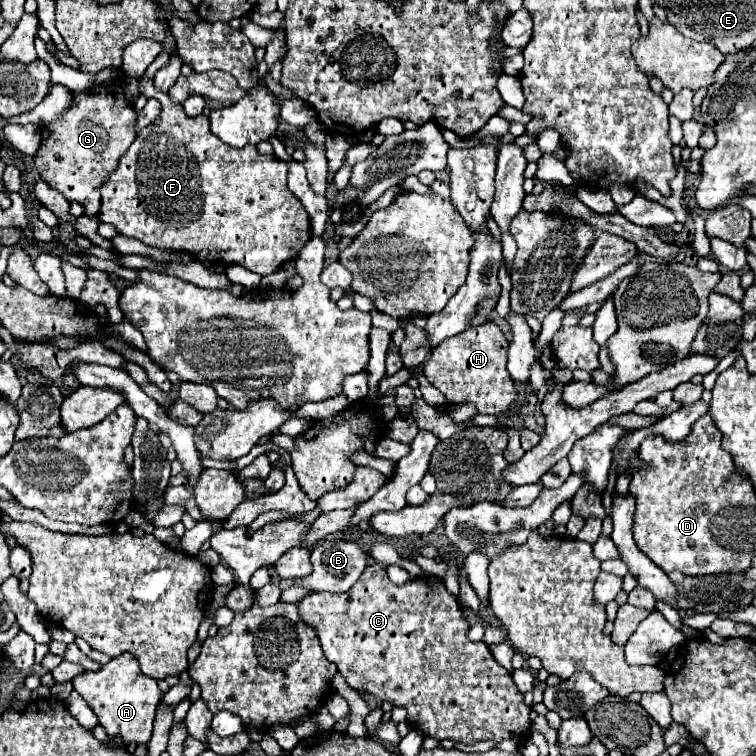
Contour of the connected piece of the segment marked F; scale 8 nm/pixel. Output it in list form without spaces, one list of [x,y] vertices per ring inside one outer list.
[[[140,78],[138,80],[138,88],[140,88],[140,94],[146,96],[146,98],[156,98],[160,104],[162,104],[162,112],[158,116],[158,120],[154,124],[150,124],[148,128],[142,128],[136,136],[136,140],[132,142],[132,146],[128,148],[128,152],[120,158],[120,164],[118,164],[118,170],[114,170],[108,178],[108,182],[104,184],[102,188],[102,208],[100,208],[100,222],[108,222],[108,224],[114,224],[118,228],[120,234],[124,236],[130,236],[130,238],[136,238],[148,246],[156,246],[156,248],[172,248],[172,250],[178,250],[178,252],[186,252],[190,254],[194,260],[198,262],[210,262],[210,264],[218,264],[218,266],[228,266],[228,264],[240,264],[244,268],[248,268],[250,272],[256,272],[256,274],[272,274],[276,272],[282,264],[294,260],[300,252],[300,248],[304,248],[304,244],[310,240],[310,220],[308,220],[308,214],[304,212],[304,206],[296,200],[296,196],[288,190],[286,186],[286,178],[288,178],[288,166],[286,162],[282,162],[280,158],[276,158],[274,154],[258,154],[256,146],[248,144],[240,150],[224,144],[220,138],[216,138],[212,132],[210,132],[210,120],[200,114],[200,116],[194,116],[194,118],[188,118],[182,104],[176,104],[170,100],[170,96],[162,90],[158,90],[154,86],[154,78]]]

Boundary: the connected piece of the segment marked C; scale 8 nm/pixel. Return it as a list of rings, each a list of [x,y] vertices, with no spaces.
[[[370,564],[352,590],[344,594],[312,592],[298,602],[298,610],[302,620],[318,632],[328,660],[338,666],[354,690],[390,700],[394,706],[404,706],[410,726],[422,728],[426,736],[462,744],[508,738],[522,742],[528,738],[530,708],[524,704],[524,696],[516,690],[512,676],[496,664],[488,646],[484,642],[470,642],[460,602],[446,590],[440,578],[420,576],[396,586],[382,564]]]

